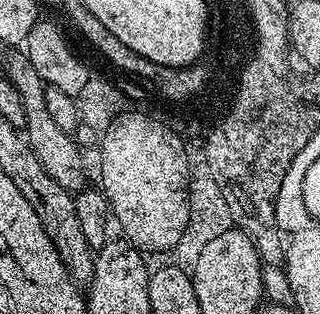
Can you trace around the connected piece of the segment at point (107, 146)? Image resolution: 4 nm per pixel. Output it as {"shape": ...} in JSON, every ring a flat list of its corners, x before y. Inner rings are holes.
{"shape":[[140,111,124,113,101,133,102,140,102,184,101,191,110,203,117,208,117,227,122,227,121,235,143,253,166,252,177,249,179,233,186,220,186,164,182,157,182,148,170,132,159,124,143,119]]}

